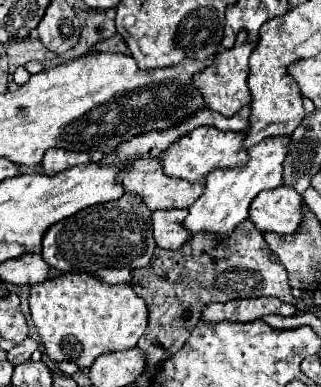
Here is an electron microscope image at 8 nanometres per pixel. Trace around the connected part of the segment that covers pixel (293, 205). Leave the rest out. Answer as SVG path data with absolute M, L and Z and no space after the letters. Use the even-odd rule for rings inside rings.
M287 185L263 191L251 203L249 219L261 233L297 233L303 223L303 197Z

